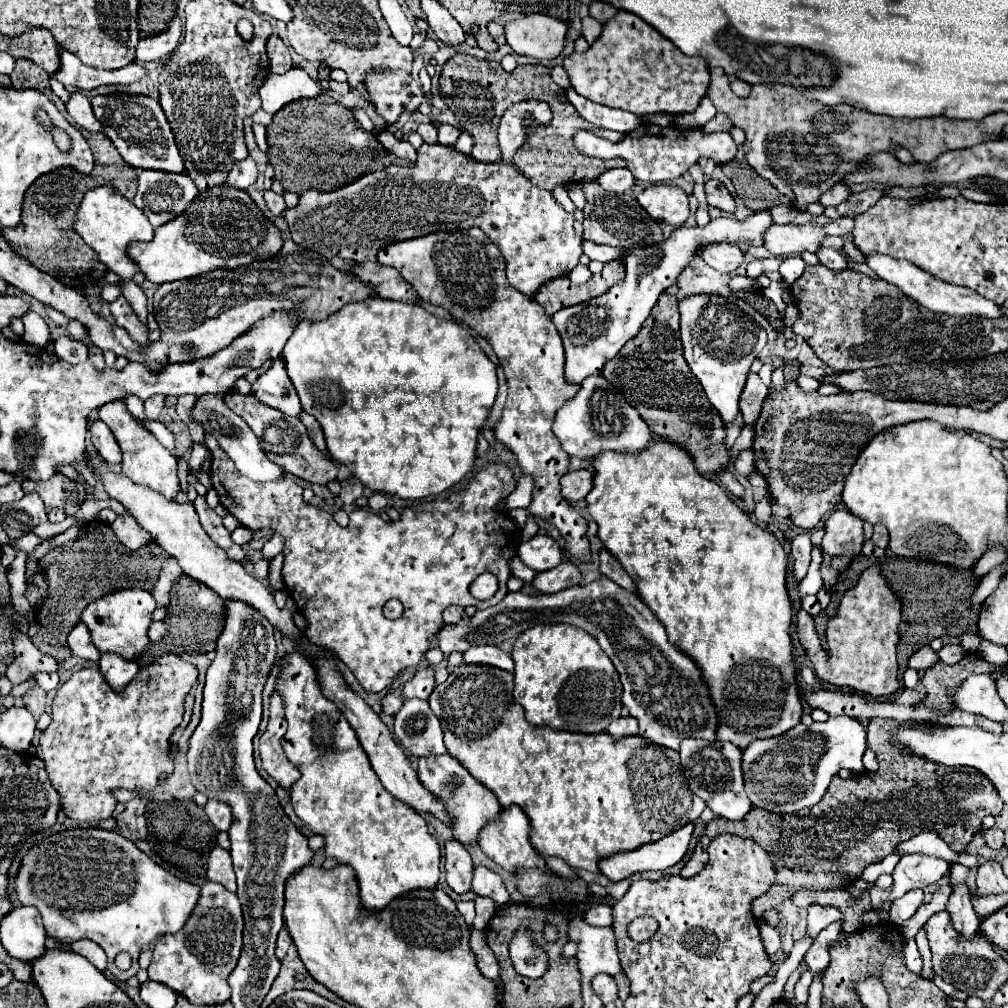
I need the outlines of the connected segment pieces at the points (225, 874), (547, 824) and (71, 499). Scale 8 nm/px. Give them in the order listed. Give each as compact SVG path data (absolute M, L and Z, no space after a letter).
M214 846L210 852L206 876L208 876L208 880L226 886L231 892L237 891L236 874L234 874L230 852L220 846Z
M460 664L458 668L450 670L450 676L446 682L438 684L434 688L434 692L430 694L428 702L432 712L440 718L442 728L444 728L444 744L448 748L448 754L454 756L480 784L484 784L490 792L494 792L494 796L498 798L502 808L510 808L510 806L522 806L522 810L530 816L532 822L532 844L534 848L542 854L542 856L556 856L562 858L570 868L578 868L578 870L588 870L592 874L600 873L598 862L601 858L608 858L620 852L630 852L636 850L648 842L656 842L668 834L672 834L674 830L682 828L688 822L694 822L696 818L700 818L702 810L706 808L704 800L700 800L696 794L690 792L682 766L680 766L680 754L676 750L668 750L662 748L658 744L652 744L648 740L644 740L642 736L630 736L630 738L622 738L622 740L612 740L608 732L596 734L596 736L586 736L586 734L574 734L574 732L562 732L562 730L552 730L552 728L534 728L526 722L524 718L524 708L514 702L512 698L512 688L514 688L514 676L502 668L494 668L494 666L478 666L478 664Z
M56 474L54 478L46 480L46 482L26 480L26 482L22 482L22 490L26 494L38 492L40 498L44 500L46 508L70 510L72 506L76 506L76 512L78 512L80 506L82 506L82 502L86 500L84 486L78 484L76 480L64 476L64 474Z

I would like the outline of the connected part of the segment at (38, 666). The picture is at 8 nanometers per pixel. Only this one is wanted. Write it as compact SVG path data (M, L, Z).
M6 602L2 606L2 614L12 622L12 640L14 640L14 661L8 666L5 675L12 684L24 682L28 676L40 672L56 672L58 662L42 654L28 636L28 622L24 618L18 618L18 612L12 602Z

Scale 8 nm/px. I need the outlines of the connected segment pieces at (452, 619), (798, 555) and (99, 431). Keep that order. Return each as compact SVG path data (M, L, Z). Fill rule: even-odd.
M448 606L444 610L444 622L446 624L458 624L462 620L462 616L464 616L464 608L460 608L460 606Z
M798 534L792 540L792 556L794 556L794 578L800 582L806 576L806 570L810 566L810 552L812 552L812 542L810 534Z
M94 420L90 426L90 438L94 448L98 450L98 454L106 460L106 462L120 462L122 460L122 452L120 446L114 440L114 434L110 432L110 428L106 428L106 424L102 424L100 420Z

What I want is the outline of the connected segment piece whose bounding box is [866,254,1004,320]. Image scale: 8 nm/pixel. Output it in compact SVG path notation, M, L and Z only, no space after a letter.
M866 256L868 266L886 282L898 286L906 296L914 298L918 304L922 304L924 308L936 312L936 314L950 314L950 316L980 316L980 318L990 318L996 320L998 316L1004 316L1004 310L994 304L992 300L986 300L984 296L978 296L974 290L964 288L964 286L954 286L954 284L946 284L940 278L920 270L918 266L914 266L908 260L896 260L890 256Z

